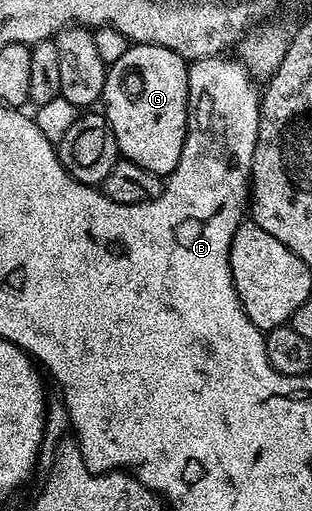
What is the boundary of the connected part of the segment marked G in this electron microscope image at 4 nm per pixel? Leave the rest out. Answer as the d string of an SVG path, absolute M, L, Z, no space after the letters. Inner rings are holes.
M131 44L130 48L124 54L124 58L116 58L114 64L109 65L106 70L106 81L104 82L104 90L100 101L101 107L104 109L106 121L110 124L112 134L116 134L116 142L118 143L119 153L125 159L136 162L136 166L144 166L144 170L152 170L157 176L167 177L174 167L180 162L180 154L184 150L184 138L186 137L186 107L188 106L188 78L190 77L190 69L188 61L180 54L176 54L172 50L168 50L164 46L156 46L155 44Z

